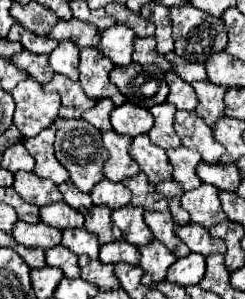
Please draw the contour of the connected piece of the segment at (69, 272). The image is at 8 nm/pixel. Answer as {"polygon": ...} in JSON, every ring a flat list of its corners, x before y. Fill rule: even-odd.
{"polygon":[[56,245,56,247,52,247,52,249,46,251,46,263,48,263,50,267,62,269,62,273,64,273,66,277,70,277,70,279,76,279,76,277,80,275,78,257,76,257,70,249,66,249,66,247,62,247,62,245]]}

